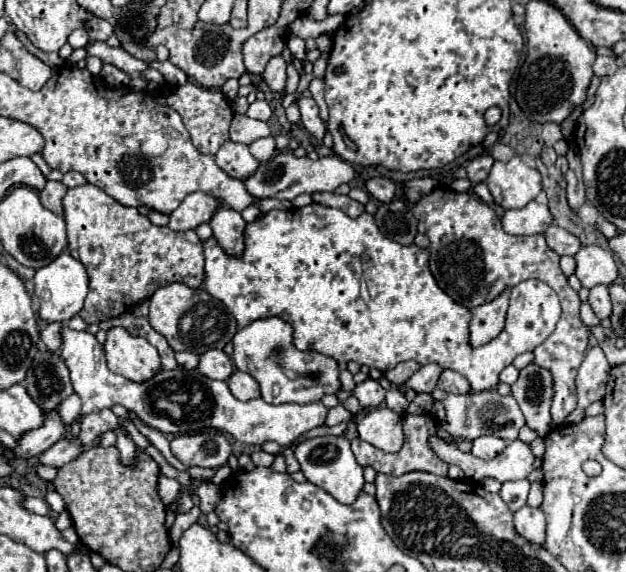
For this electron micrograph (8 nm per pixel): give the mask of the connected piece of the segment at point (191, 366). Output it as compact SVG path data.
M177 352L175 358L177 358L177 364L185 370L195 370L199 366L199 356L195 356L191 352Z

